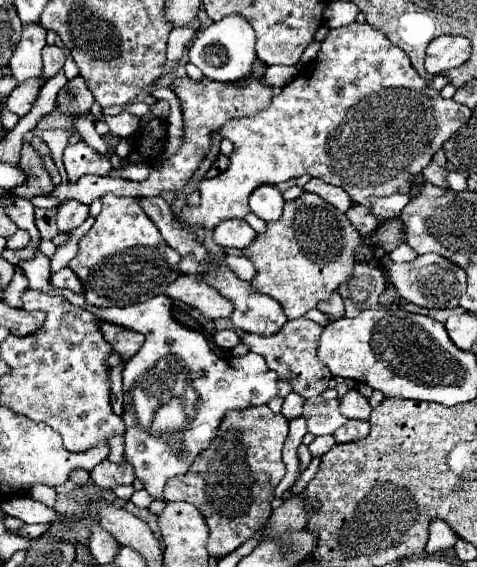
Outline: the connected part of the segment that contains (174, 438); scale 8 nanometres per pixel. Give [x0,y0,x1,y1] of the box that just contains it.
[16,249,292,499]

